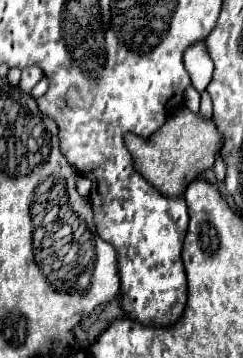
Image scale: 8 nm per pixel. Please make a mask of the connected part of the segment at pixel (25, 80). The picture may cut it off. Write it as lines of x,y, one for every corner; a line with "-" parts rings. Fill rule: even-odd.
37,65
25,67
25,69
23,69
23,75
21,75
21,81
19,81
19,87
21,87
23,91
31,91
31,89
41,81
41,77
43,77
41,67
37,67

